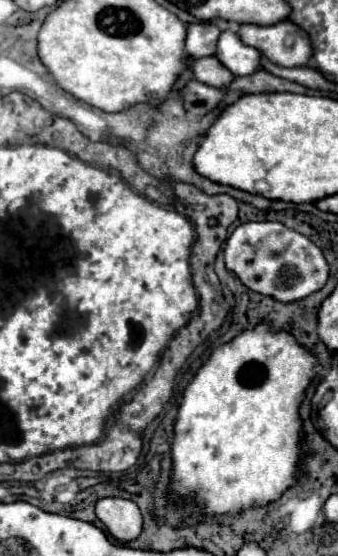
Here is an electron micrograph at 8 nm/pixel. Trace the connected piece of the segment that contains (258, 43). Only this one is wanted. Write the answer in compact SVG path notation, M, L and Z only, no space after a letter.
M280 22L274 26L244 24L240 28L240 38L278 66L306 66L312 58L312 40L294 22Z

